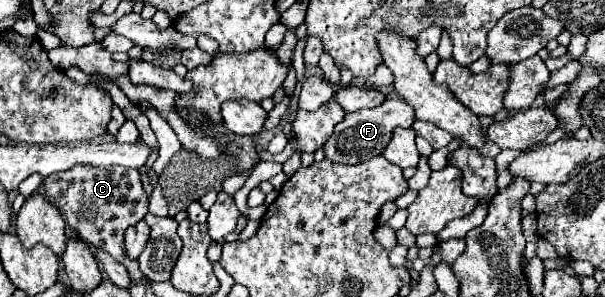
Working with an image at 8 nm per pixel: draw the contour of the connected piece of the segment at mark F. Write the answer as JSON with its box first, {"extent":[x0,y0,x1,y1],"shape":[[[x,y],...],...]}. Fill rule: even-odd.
{"extent":[323,99,415,165],"shape":[[[385,99],[379,107],[347,113],[345,119],[335,125],[335,133],[325,143],[323,147],[325,157],[343,165],[355,165],[355,163],[367,161],[383,153],[395,127],[411,127],[413,121],[415,121],[413,109],[403,99]]]}

